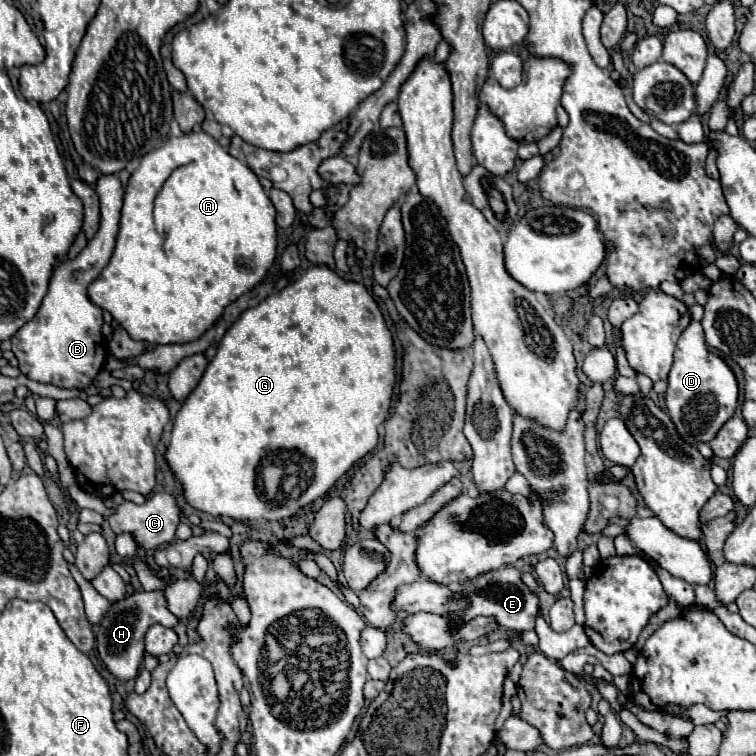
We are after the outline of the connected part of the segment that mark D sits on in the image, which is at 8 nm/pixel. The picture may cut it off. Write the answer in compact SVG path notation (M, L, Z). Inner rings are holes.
M691 321L691 325L683 331L675 347L675 361L669 373L667 387L667 411L679 431L679 435L691 443L709 443L721 425L731 419L739 405L739 383L731 367L715 355L703 341L703 327L699 321Z

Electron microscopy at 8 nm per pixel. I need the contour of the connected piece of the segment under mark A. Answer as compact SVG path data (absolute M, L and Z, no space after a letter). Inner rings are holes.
M201 129L185 133L183 137L169 137L161 149L153 151L153 179L129 179L117 245L109 265L89 285L89 299L109 311L135 341L177 345L197 341L213 327L227 305L251 291L268 274L277 257L275 219L275 207L257 175L227 151L223 153L223 161L217 161L217 141L213 137ZM133 205L153 205L155 227L153 221L145 221L145 225L133 221Z

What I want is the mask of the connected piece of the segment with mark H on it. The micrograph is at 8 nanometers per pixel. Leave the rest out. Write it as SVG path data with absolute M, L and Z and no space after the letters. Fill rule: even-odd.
M133 591L131 595L121 601L115 601L109 607L109 613L105 613L105 617L95 629L95 637L99 657L117 679L127 681L137 677L139 665L145 655L145 633L155 623L161 623L165 627L175 627L179 623L179 619L167 609L167 601L161 591Z

